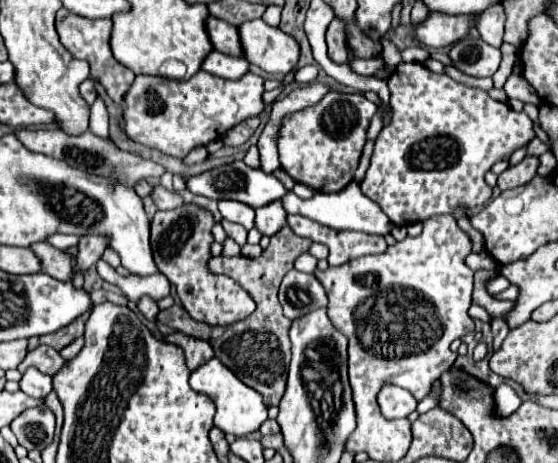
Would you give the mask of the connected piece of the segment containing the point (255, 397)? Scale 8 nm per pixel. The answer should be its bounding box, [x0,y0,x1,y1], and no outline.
[190,358,268,436]

